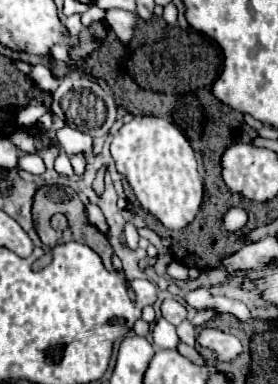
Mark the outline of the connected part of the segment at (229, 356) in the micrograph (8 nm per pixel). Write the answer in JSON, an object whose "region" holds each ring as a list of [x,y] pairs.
{"region":[[[204,329],[200,333],[198,341],[202,341],[200,343],[202,347],[212,349],[216,353],[218,361],[222,361],[222,363],[228,363],[228,361],[236,359],[242,353],[240,339],[234,337],[234,335],[230,335],[230,333],[218,331],[218,329]]]}

